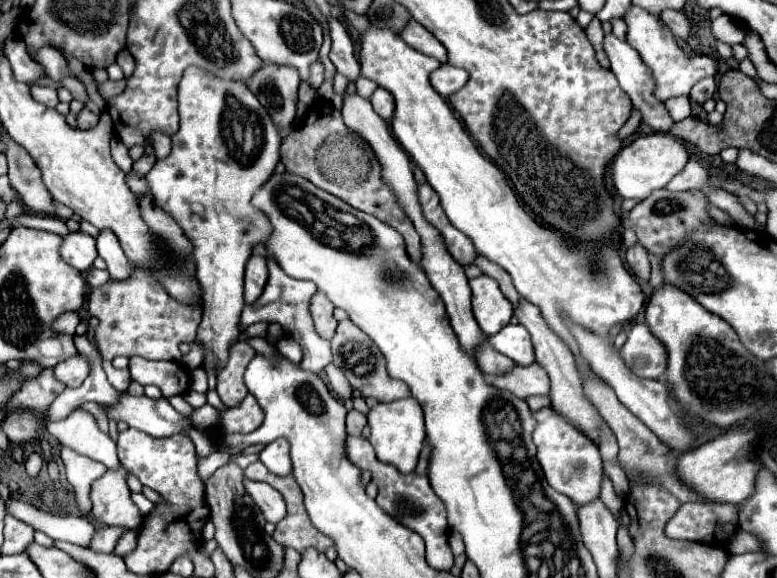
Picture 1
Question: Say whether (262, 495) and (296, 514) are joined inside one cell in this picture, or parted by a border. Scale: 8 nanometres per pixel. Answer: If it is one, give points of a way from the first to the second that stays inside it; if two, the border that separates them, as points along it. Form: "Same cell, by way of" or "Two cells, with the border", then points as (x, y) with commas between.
Two cells, with the border (244, 478), (266, 482), (281, 493), (281, 496), (285, 499), (286, 514), (276, 525)

